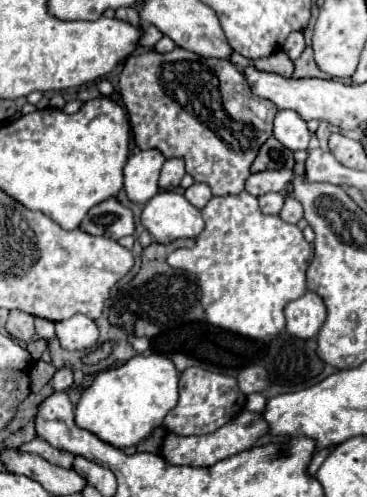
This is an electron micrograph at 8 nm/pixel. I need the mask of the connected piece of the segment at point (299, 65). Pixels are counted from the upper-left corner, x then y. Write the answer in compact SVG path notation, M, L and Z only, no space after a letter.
M308 45L308 47L304 49L304 53L294 61L294 77L320 77L320 79L328 79L328 75L318 69L310 45Z

